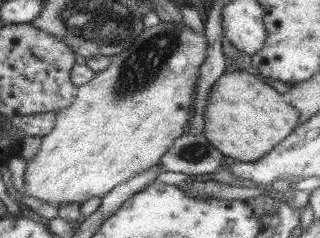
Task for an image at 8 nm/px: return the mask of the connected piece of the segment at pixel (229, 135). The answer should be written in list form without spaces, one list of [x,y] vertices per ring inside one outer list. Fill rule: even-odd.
[[[232,68],[216,81],[208,94],[204,121],[206,127],[203,134],[220,153],[226,157],[233,157],[238,162],[248,163],[263,158],[282,143],[282,140],[285,140],[301,123],[301,114],[298,109],[294,109],[294,106],[285,101],[283,94],[274,90],[264,79],[256,77],[251,71]]]

